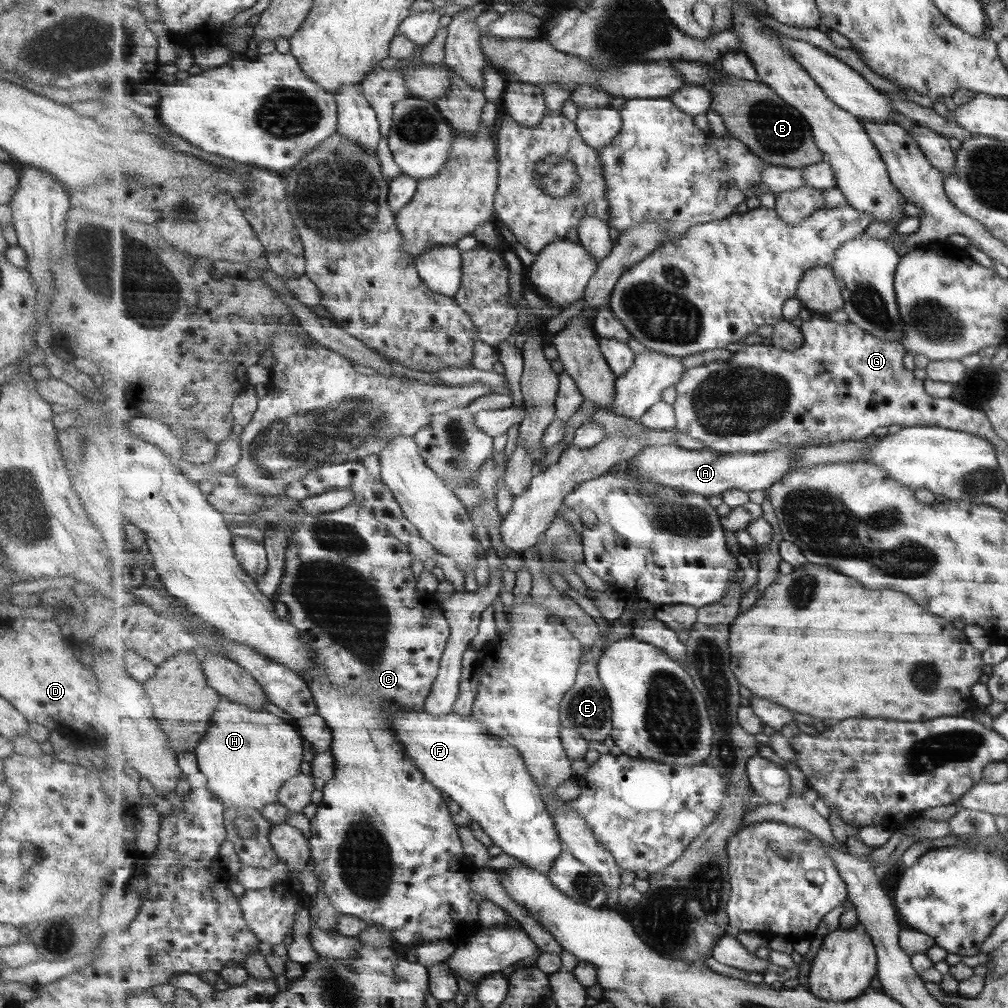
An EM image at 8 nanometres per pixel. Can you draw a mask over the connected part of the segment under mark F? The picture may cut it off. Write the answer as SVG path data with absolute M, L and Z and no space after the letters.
M395 704L389 711L393 713L391 723L396 737L420 767L425 779L437 787L447 799L454 800L461 809L468 812L471 820L477 821L493 839L494 844L506 854L547 875L556 858L563 852L564 842L558 833L555 820L547 810L547 804L543 802L540 786L535 782L521 751L499 735L494 735L473 715L459 716L452 713L447 716L433 716L427 710L403 710Z

